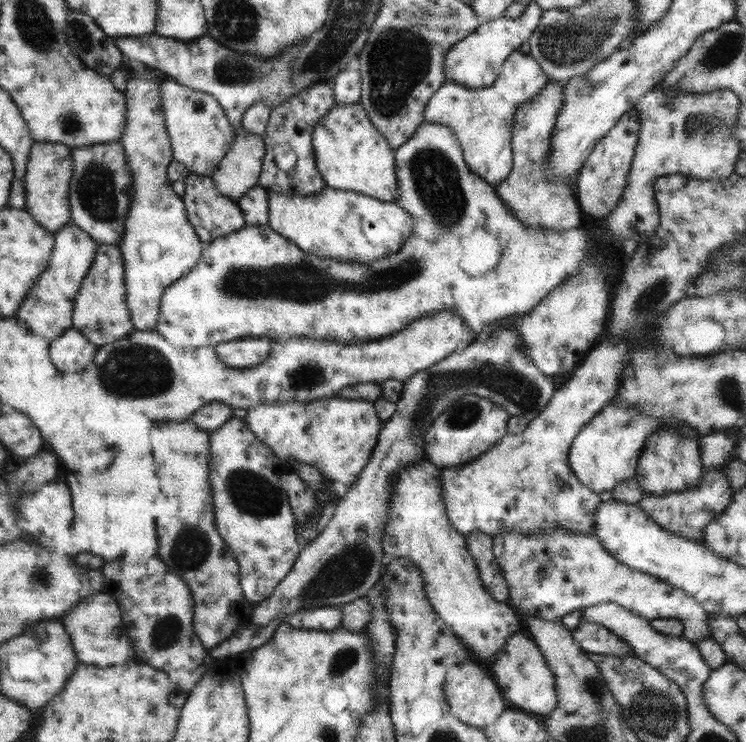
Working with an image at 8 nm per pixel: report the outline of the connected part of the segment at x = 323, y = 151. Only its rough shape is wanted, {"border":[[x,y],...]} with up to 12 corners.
{"border":[[360,102],[337,104],[312,142],[325,186],[399,197],[395,149]]}

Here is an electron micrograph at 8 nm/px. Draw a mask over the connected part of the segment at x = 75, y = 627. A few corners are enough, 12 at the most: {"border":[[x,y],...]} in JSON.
{"border":[[112,596],[74,601],[62,616],[72,648],[100,668],[134,662]]}

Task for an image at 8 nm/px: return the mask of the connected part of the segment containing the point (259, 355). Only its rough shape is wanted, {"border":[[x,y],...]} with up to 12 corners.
{"border":[[247,337],[216,345],[217,357],[233,368],[264,362],[268,338]]}

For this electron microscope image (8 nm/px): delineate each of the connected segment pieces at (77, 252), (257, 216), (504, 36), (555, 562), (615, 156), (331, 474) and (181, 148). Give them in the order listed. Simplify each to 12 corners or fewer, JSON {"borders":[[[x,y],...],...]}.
{"borders":[[[70,223],[16,317],[51,343],[72,328],[98,245]],[[252,186],[237,202],[246,225],[269,226],[267,192]],[[536,2],[518,18],[481,22],[455,42],[445,78],[490,86],[508,56],[534,37]],[[566,528],[503,532],[493,553],[519,616],[613,602],[711,636],[670,583]],[[637,110],[623,114],[575,176],[584,213],[606,219],[634,158]],[[340,396],[261,404],[244,422],[289,470],[358,480],[383,423]],[[163,73],[173,160],[211,176],[235,139],[216,97]]]}

